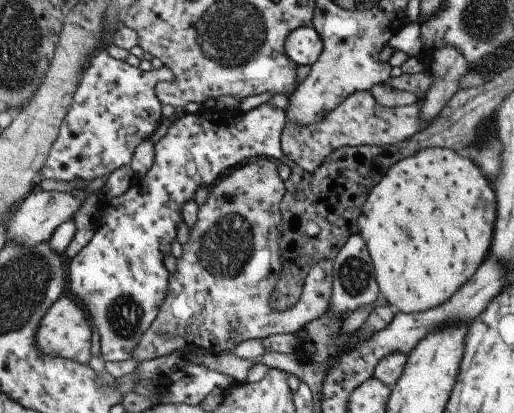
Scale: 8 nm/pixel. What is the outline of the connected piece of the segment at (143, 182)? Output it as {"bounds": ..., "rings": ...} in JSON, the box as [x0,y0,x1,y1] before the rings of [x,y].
{"bounds":[65,103,295,362],"rings":[[[268,103],[260,104],[246,112],[241,112],[238,109],[231,109],[229,112],[221,110],[221,113],[216,113],[216,115],[214,115],[212,121],[208,121],[206,117],[198,113],[186,114],[180,112],[178,119],[169,125],[164,136],[154,144],[154,157],[150,169],[142,175],[141,178],[134,180],[125,193],[114,198],[109,198],[108,201],[102,201],[102,207],[98,207],[98,215],[96,215],[95,218],[96,225],[94,235],[92,235],[84,247],[81,247],[69,260],[66,260],[65,266],[67,292],[72,293],[72,295],[78,299],[78,302],[80,302],[80,305],[84,307],[84,311],[88,313],[88,321],[94,326],[99,336],[99,353],[105,362],[130,359],[134,347],[136,347],[138,341],[140,341],[140,337],[144,335],[146,328],[154,321],[156,313],[158,313],[158,307],[160,307],[160,303],[164,301],[164,295],[166,295],[166,291],[168,291],[169,273],[164,267],[163,257],[170,253],[170,245],[172,242],[176,241],[176,229],[182,222],[182,215],[180,215],[182,206],[186,201],[194,199],[196,189],[201,187],[208,188],[220,175],[224,175],[228,169],[244,163],[248,159],[259,157],[276,159],[276,161],[287,165],[291,170],[295,168],[295,163],[292,163],[288,157],[284,157],[280,149],[279,137],[284,122],[285,117],[282,109],[276,108]]]}

